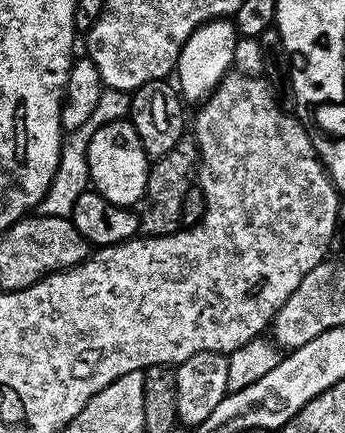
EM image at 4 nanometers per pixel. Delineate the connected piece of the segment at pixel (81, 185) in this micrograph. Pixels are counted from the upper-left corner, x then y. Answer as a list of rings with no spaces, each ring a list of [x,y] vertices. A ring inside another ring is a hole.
[[[104,88],[100,93],[99,102],[95,105],[94,112],[91,113],[87,121],[76,130],[68,131],[62,136],[59,165],[55,169],[55,177],[51,181],[47,193],[35,208],[36,214],[65,219],[72,216],[75,201],[79,201],[79,197],[83,197],[83,193],[90,190],[91,187],[89,166],[87,165],[87,145],[91,145],[91,138],[101,126],[128,116],[130,98],[128,92]]]

